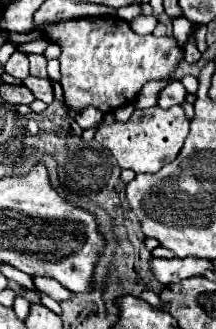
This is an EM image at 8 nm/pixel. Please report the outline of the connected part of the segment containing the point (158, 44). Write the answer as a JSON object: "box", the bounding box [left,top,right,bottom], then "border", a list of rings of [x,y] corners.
{"box":[39,17,181,113],"border":[[[119,17],[99,19],[65,19],[39,27],[43,37],[59,45],[61,57],[61,85],[65,91],[65,105],[71,111],[81,111],[87,105],[103,113],[129,105],[147,81],[171,75],[181,59],[177,41],[171,37],[137,35]]]}

